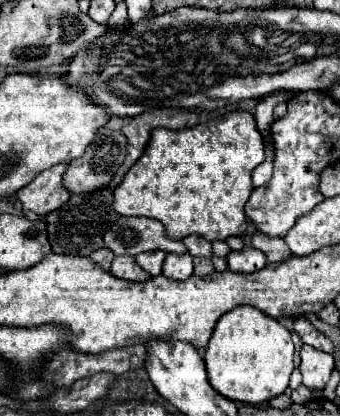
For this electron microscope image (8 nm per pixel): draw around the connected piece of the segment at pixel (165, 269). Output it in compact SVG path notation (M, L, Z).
M167 254L161 266L161 274L175 282L187 280L193 274L193 256L191 254Z

